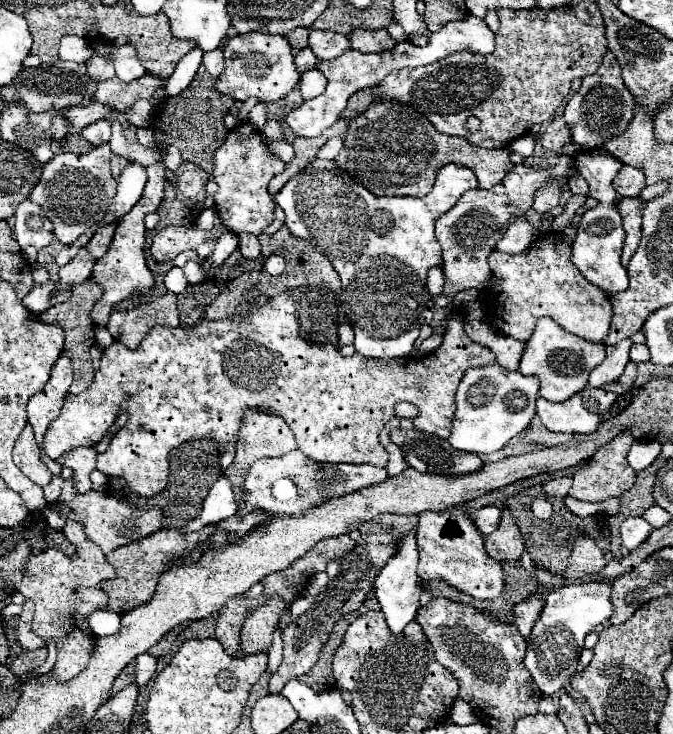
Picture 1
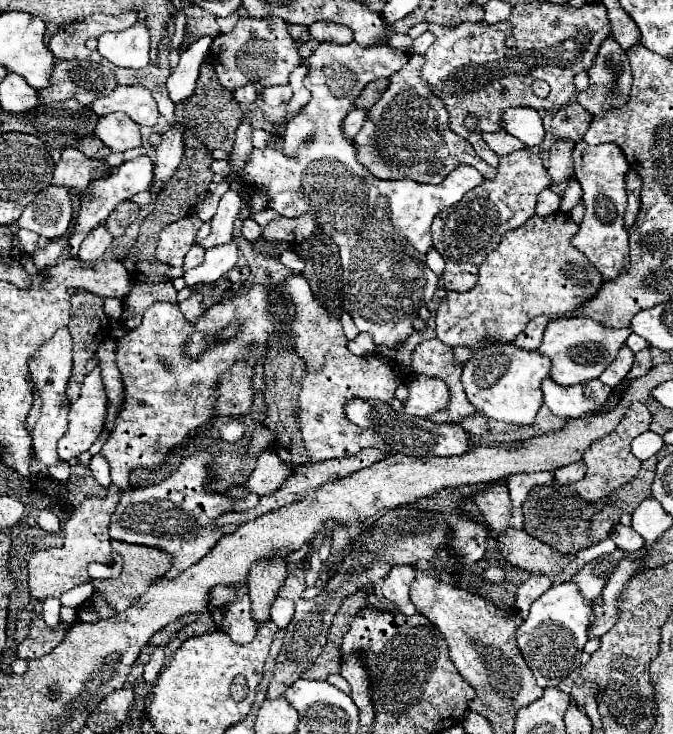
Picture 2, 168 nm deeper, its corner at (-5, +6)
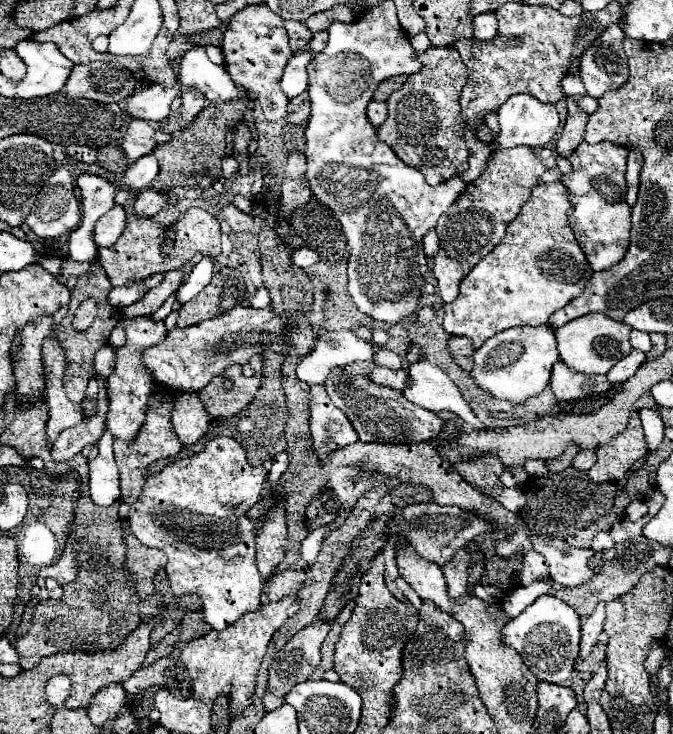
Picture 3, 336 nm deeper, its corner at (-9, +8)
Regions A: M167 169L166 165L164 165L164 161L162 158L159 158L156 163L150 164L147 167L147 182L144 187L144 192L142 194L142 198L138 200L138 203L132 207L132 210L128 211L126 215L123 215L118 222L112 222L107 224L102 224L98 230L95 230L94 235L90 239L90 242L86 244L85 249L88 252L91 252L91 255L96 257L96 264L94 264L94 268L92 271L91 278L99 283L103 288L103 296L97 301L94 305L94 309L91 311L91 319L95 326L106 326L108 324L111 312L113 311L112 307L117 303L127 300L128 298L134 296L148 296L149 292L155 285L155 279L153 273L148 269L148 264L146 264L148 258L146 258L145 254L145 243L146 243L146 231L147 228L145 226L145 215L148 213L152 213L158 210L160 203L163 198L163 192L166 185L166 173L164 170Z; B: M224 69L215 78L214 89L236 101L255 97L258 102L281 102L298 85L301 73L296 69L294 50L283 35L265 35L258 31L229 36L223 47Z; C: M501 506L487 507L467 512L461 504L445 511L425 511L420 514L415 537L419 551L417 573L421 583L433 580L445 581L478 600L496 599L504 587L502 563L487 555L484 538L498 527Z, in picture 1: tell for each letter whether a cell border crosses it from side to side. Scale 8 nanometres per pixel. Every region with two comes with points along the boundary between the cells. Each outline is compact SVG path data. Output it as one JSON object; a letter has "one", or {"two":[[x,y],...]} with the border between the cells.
{"A":{"two":[[117,222],[108,249],[100,258],[96,259]]},"B":"one","C":{"two":[[469,512],[469,517],[473,524],[484,536]]}}

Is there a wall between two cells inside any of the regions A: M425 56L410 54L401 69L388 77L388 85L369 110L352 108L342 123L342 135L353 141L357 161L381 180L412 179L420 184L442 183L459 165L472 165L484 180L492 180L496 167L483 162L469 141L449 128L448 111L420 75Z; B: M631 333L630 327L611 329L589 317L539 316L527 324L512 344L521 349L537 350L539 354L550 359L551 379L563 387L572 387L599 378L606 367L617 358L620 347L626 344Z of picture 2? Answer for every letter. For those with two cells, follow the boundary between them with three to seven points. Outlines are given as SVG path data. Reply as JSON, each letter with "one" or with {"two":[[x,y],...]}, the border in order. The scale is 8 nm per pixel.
{"A":{"two":[[367,110],[362,127],[352,139]]},"B":{"two":[[555,317],[546,325],[540,343],[535,349]]}}

